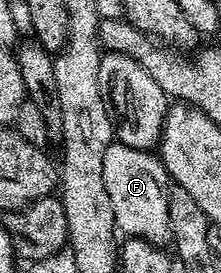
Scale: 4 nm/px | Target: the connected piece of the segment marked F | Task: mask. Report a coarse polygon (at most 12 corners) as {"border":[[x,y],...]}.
{"border":[[112,141],[101,173],[116,228],[171,239],[158,154]]}

